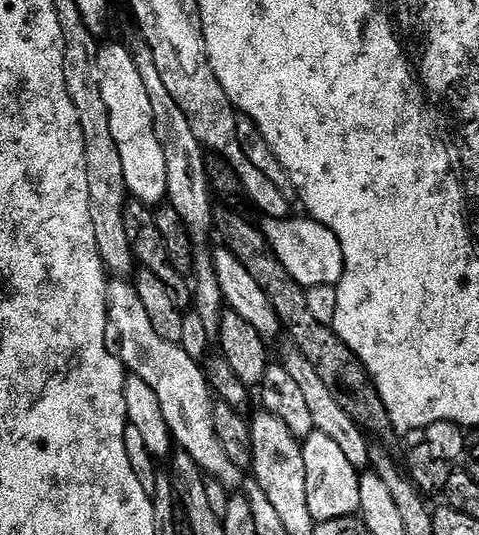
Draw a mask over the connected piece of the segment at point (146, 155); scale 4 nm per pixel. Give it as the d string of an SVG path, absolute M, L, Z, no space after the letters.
M108 43L95 52L96 75L100 78L103 100L110 117L110 133L122 157L122 173L126 177L129 194L139 203L163 204L168 198L166 153L154 133L154 113L150 93L146 89L144 71L136 59L120 43Z

